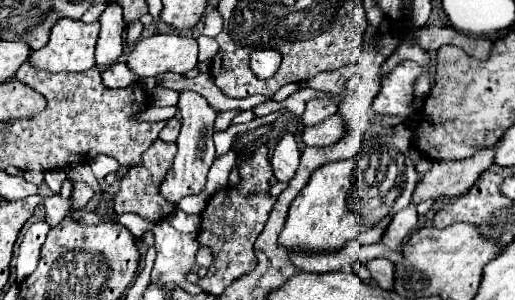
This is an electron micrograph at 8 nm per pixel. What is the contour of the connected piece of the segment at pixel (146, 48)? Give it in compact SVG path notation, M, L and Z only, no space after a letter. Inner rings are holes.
M179 34L141 38L127 56L127 68L139 78L155 78L163 72L185 74L197 63L198 45L195 38Z

